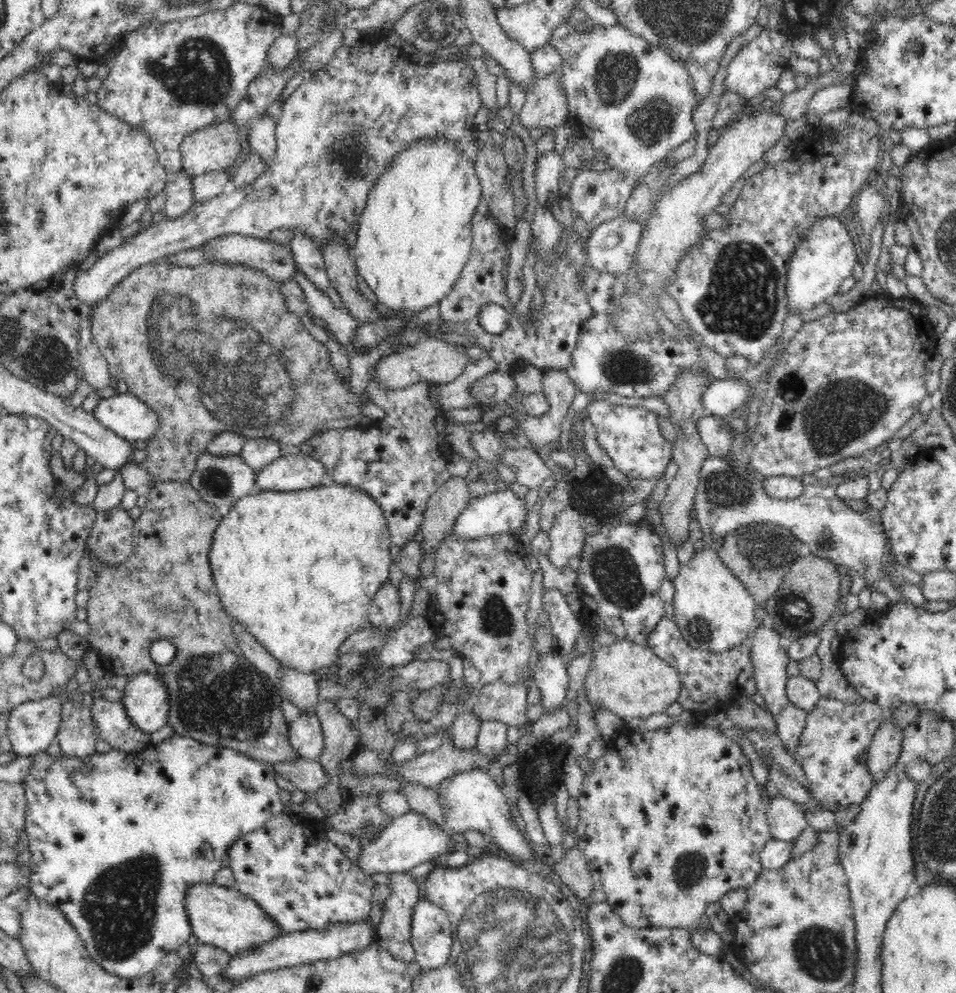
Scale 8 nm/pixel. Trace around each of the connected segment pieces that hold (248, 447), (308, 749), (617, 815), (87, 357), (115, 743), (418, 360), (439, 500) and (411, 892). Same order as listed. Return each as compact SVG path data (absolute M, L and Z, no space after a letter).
M274 438L245 439L241 457L253 471L262 471L268 464L282 457L281 444Z
M318 712L312 715L300 714L289 726L288 738L292 748L302 759L317 760L324 744L322 723Z
M691 722L688 725L673 725L650 730L644 734L633 732L629 727L621 730L617 735L618 742L614 746L618 748L616 756L604 756L598 762L594 762L593 771L585 774L582 790L577 798L579 804L579 823L575 828L577 836L576 846L585 854L588 868L593 878L596 889L604 890L607 902L611 904L614 913L623 922L634 928L682 928L694 927L694 922L699 920L708 904L719 901L724 894L737 888L746 888L756 882L761 873L760 853L768 839L771 838L769 822L766 811L770 796L766 793L764 785L758 786L752 776L750 761L740 745L732 741L730 737L721 733L718 727L707 728L701 723Z
M90 316L83 318L79 328L79 365L84 370L84 380L98 391L108 386L112 376L107 360L93 341L90 320Z
M94 698L90 707L98 736L108 742L112 749L137 753L152 745L150 734L132 725L122 702Z
M429 338L423 343L415 346L408 346L396 353L384 355L373 368L371 378L377 380L379 384L390 390L406 388L406 386L438 383L448 384L462 374L471 359L466 353L462 353L452 342L442 341L442 339Z
M450 478L436 492L432 493L424 513L424 520L419 528L423 540L421 542L420 577L418 580L424 581L435 573L434 554L436 554L436 548L450 534L455 519L468 508L472 501L465 478Z
M388 873L388 879L390 882L387 886L391 888L392 892L382 907L384 914L377 926L376 942L397 960L410 964L415 961L416 956L411 942L413 908L415 902L418 902L418 899L422 897L419 890L423 879L412 879L411 876L406 876L404 873Z

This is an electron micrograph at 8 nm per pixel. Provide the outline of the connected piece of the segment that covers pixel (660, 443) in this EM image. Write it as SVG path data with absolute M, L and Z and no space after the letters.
M596 399L589 403L584 415L590 418L590 422L596 428L598 444L614 461L616 468L629 480L637 483L640 480L664 477L668 465L673 460L673 444L662 435L658 415L653 411L641 405L618 406Z

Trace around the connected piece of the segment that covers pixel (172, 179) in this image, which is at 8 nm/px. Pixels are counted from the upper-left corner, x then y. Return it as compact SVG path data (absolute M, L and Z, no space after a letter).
M181 164L178 174L170 175L164 191L166 194L164 208L166 218L170 220L180 218L194 206L192 179L183 172Z

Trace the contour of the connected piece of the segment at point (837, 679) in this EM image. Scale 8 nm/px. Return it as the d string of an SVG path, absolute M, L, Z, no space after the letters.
M838 599L830 618L821 626L821 643L817 648L817 655L821 658L823 669L817 689L826 698L833 698L844 704L860 704L863 696L845 679L840 662L830 649L830 642L837 634L836 622L840 620L843 611L842 601Z

